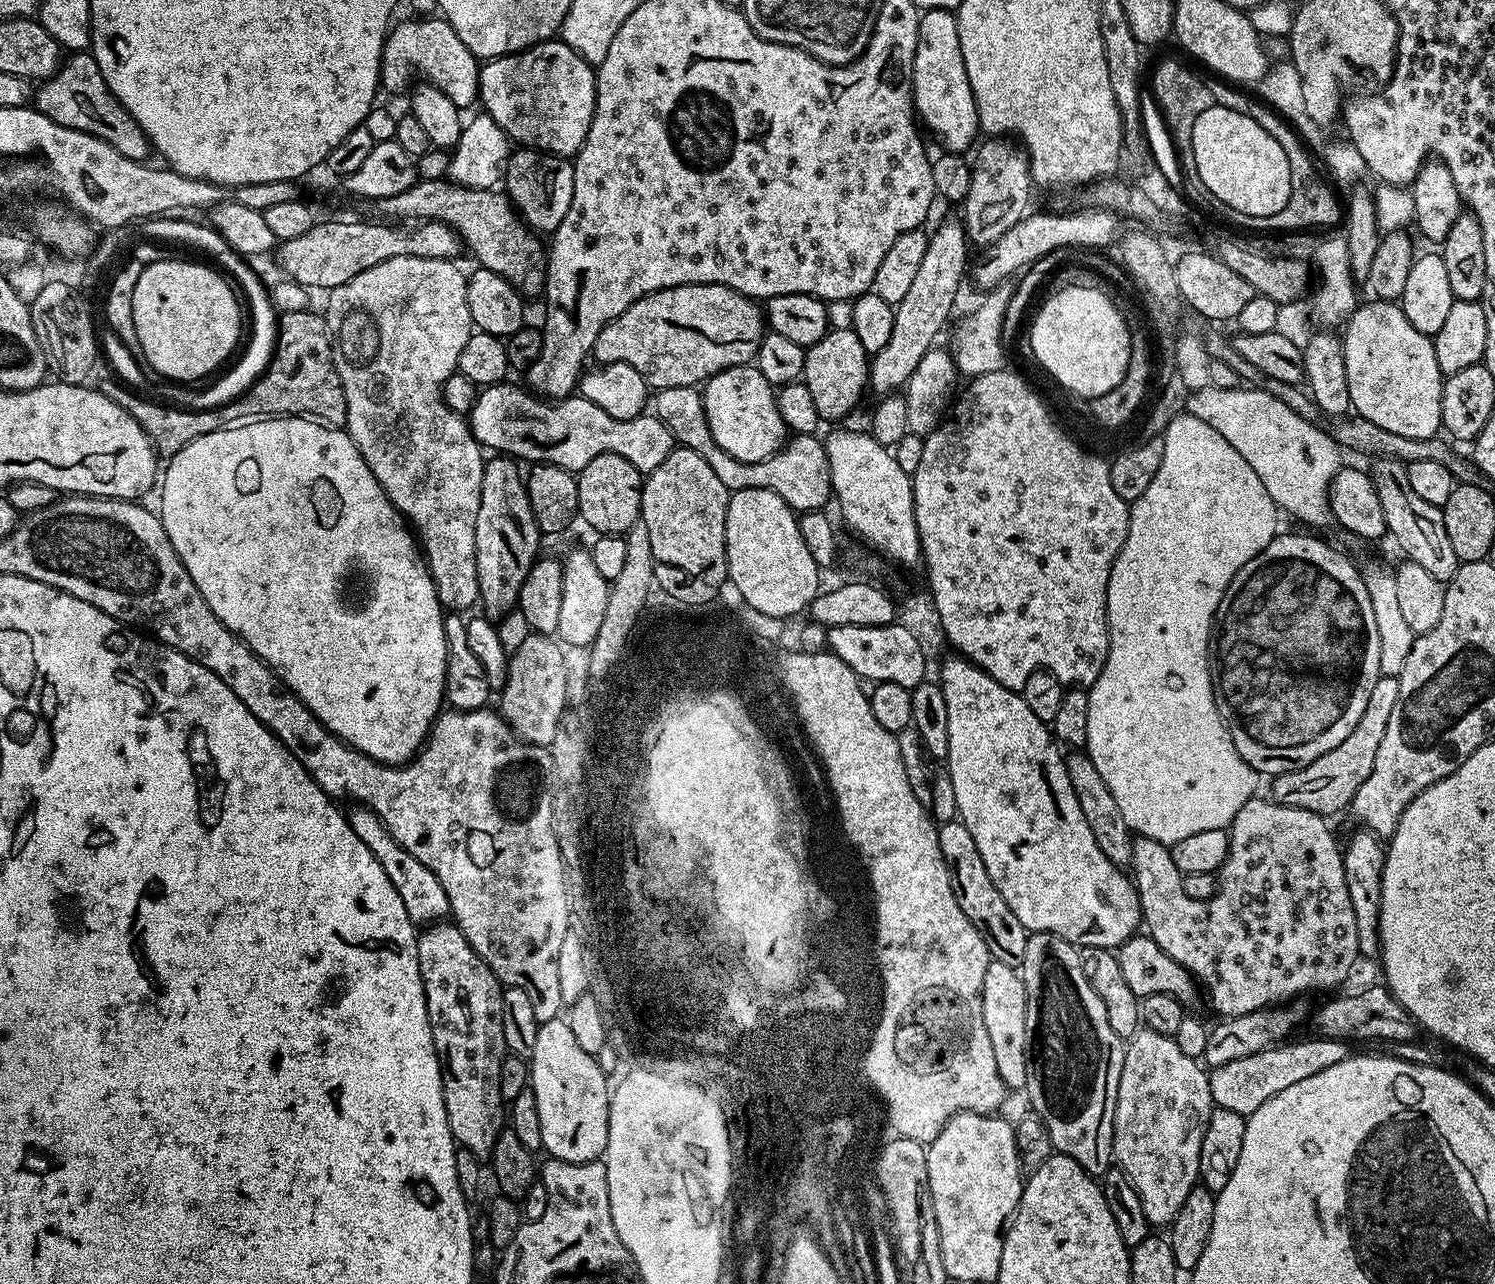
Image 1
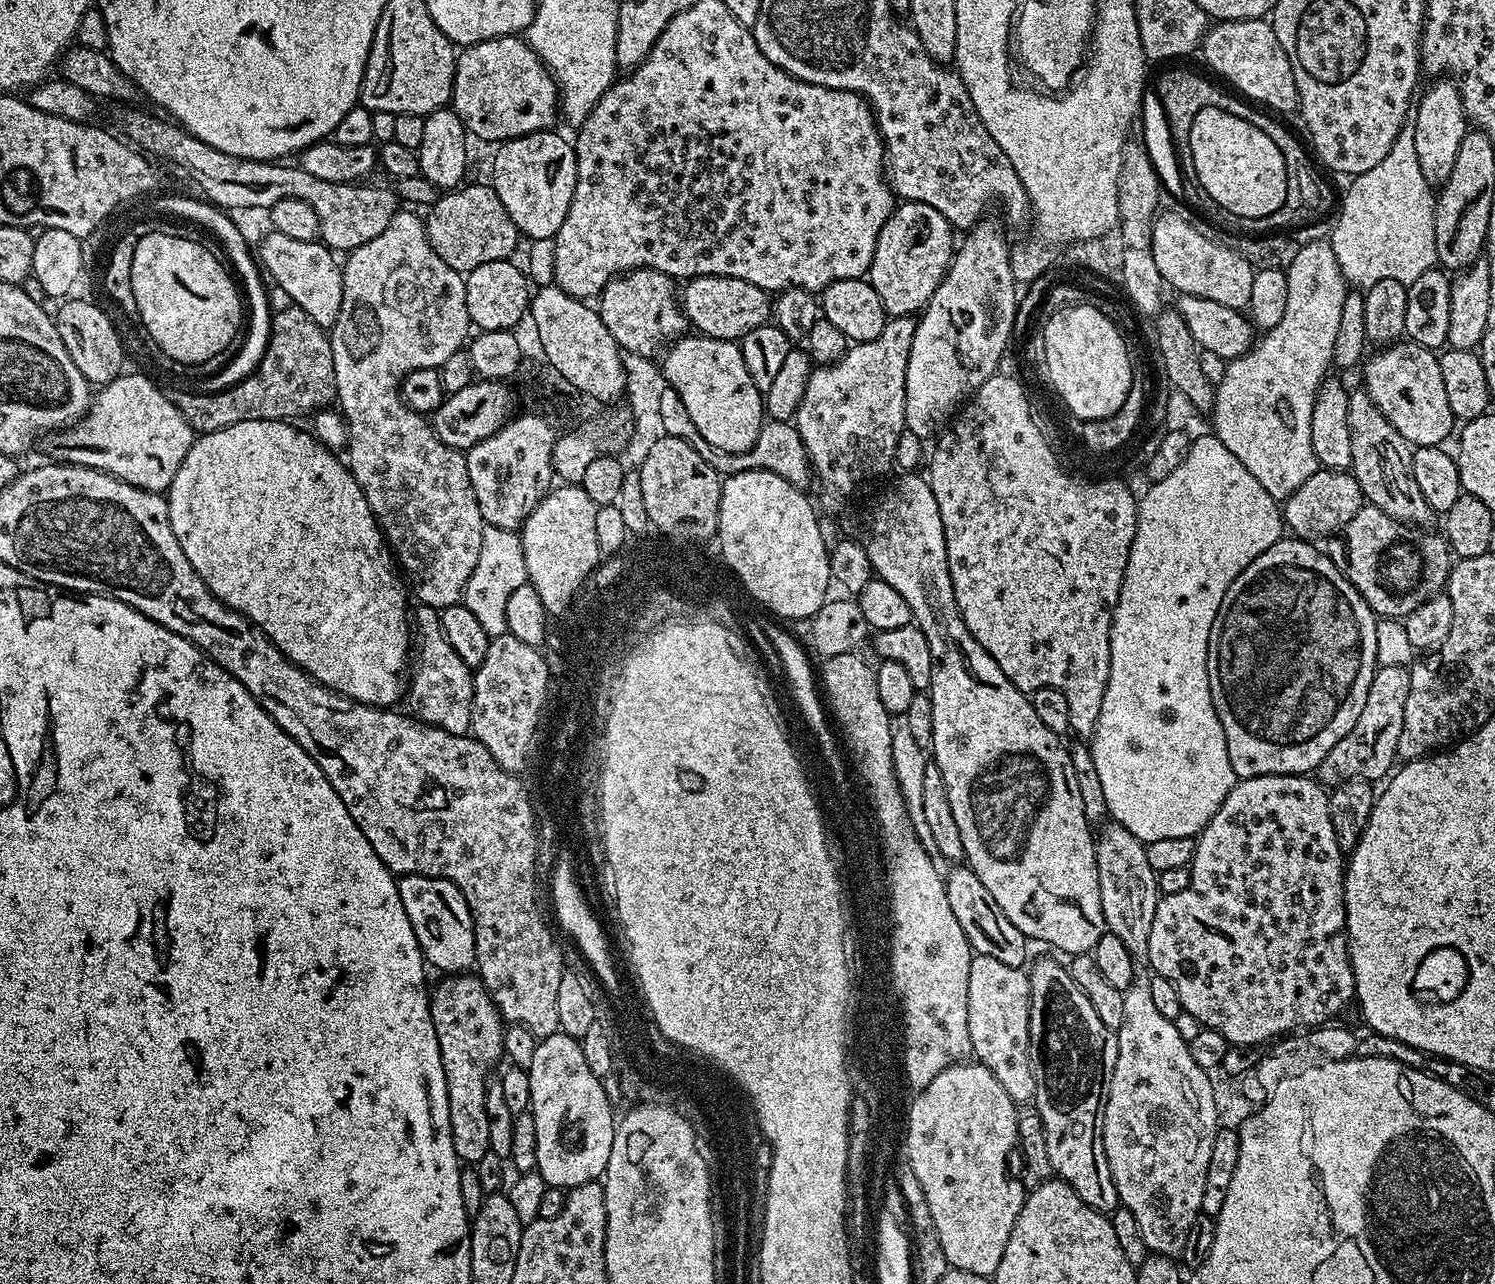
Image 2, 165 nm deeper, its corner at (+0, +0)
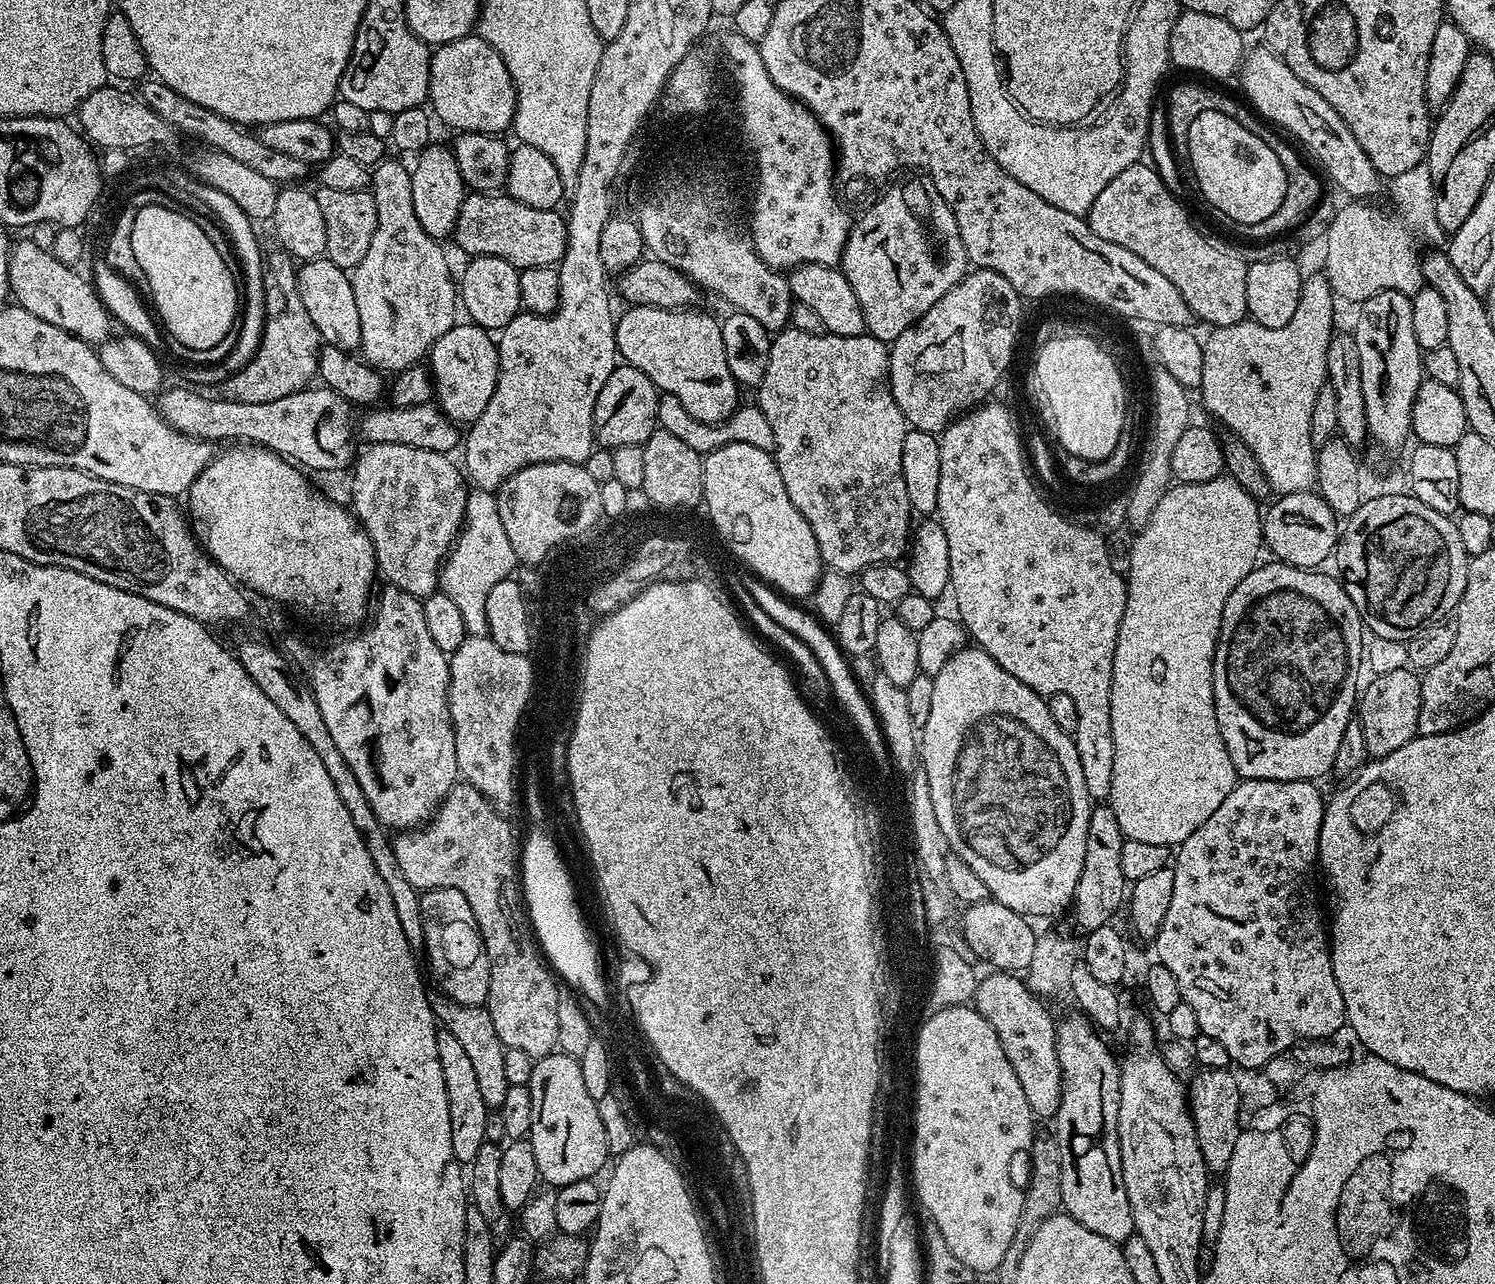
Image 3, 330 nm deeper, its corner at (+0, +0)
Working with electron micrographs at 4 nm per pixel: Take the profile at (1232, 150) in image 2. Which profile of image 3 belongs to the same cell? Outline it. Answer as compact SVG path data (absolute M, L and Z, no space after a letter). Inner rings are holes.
M1216 109L1205 110L1186 129L1186 135L1192 176L1201 194L1208 199L1210 207L1217 208L1233 225L1257 224L1282 206L1286 194L1282 162L1278 162L1278 154L1274 154L1258 134L1250 134L1242 122L1218 114Z

